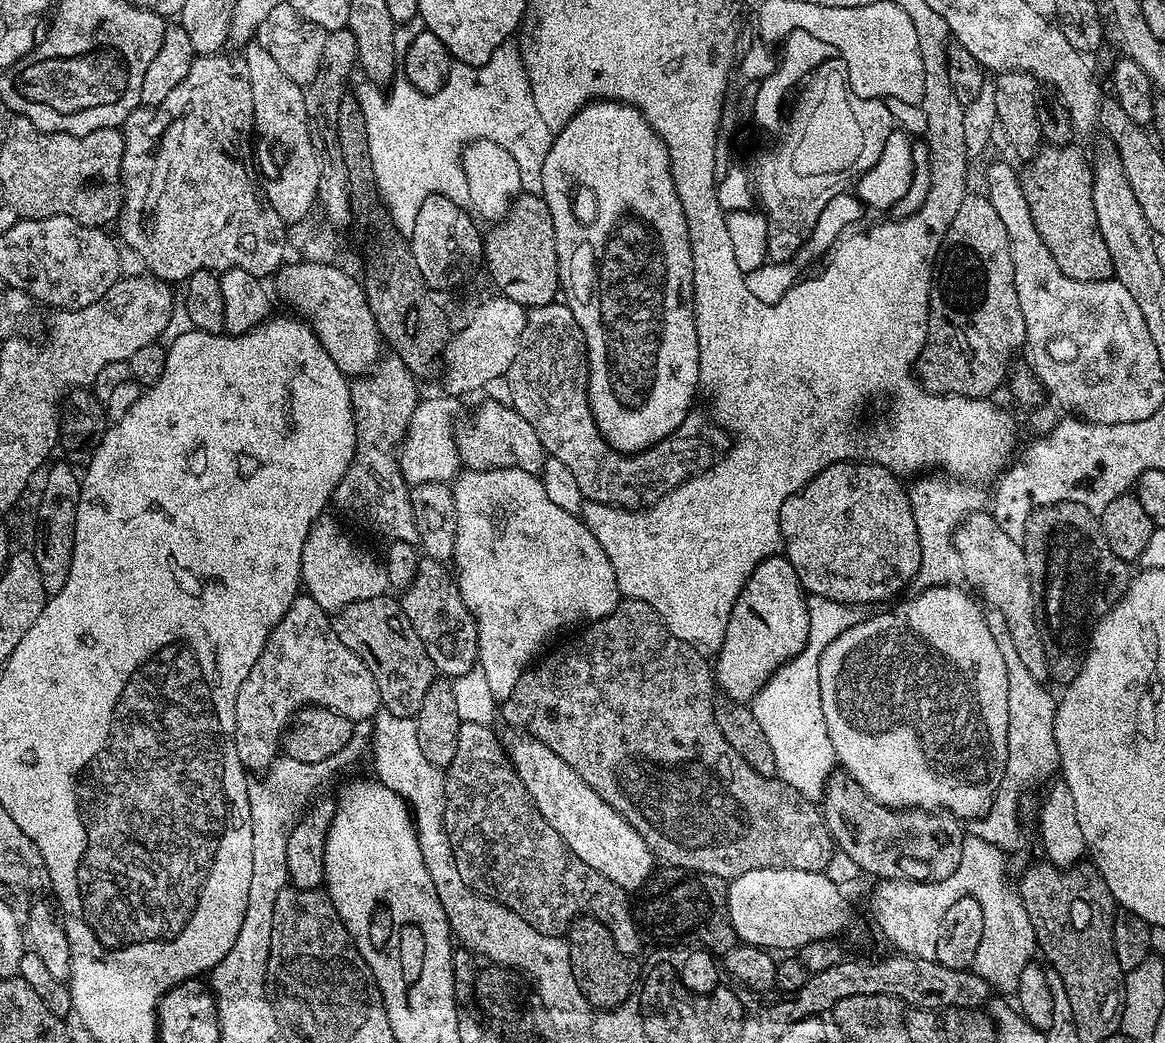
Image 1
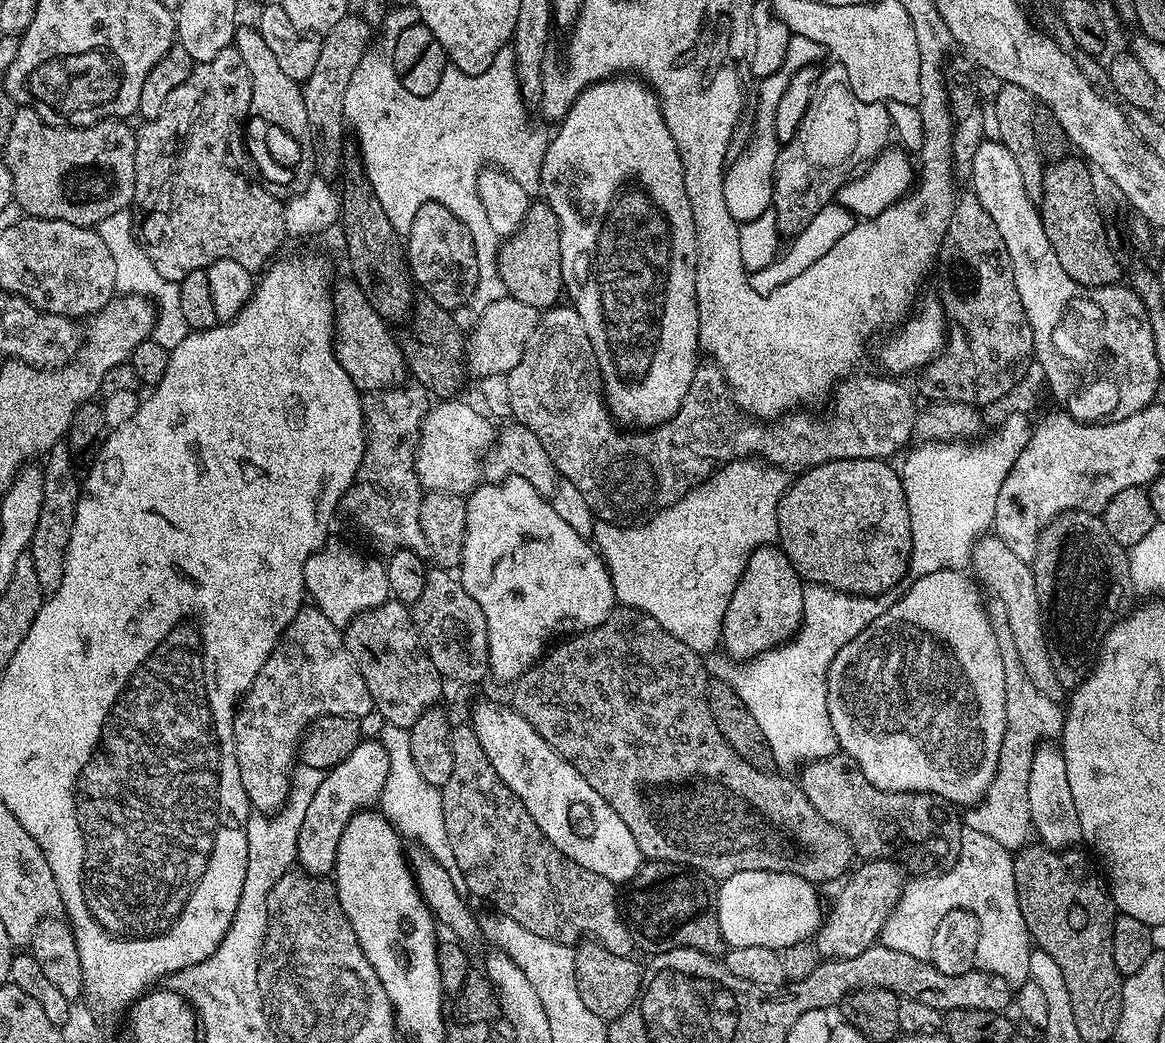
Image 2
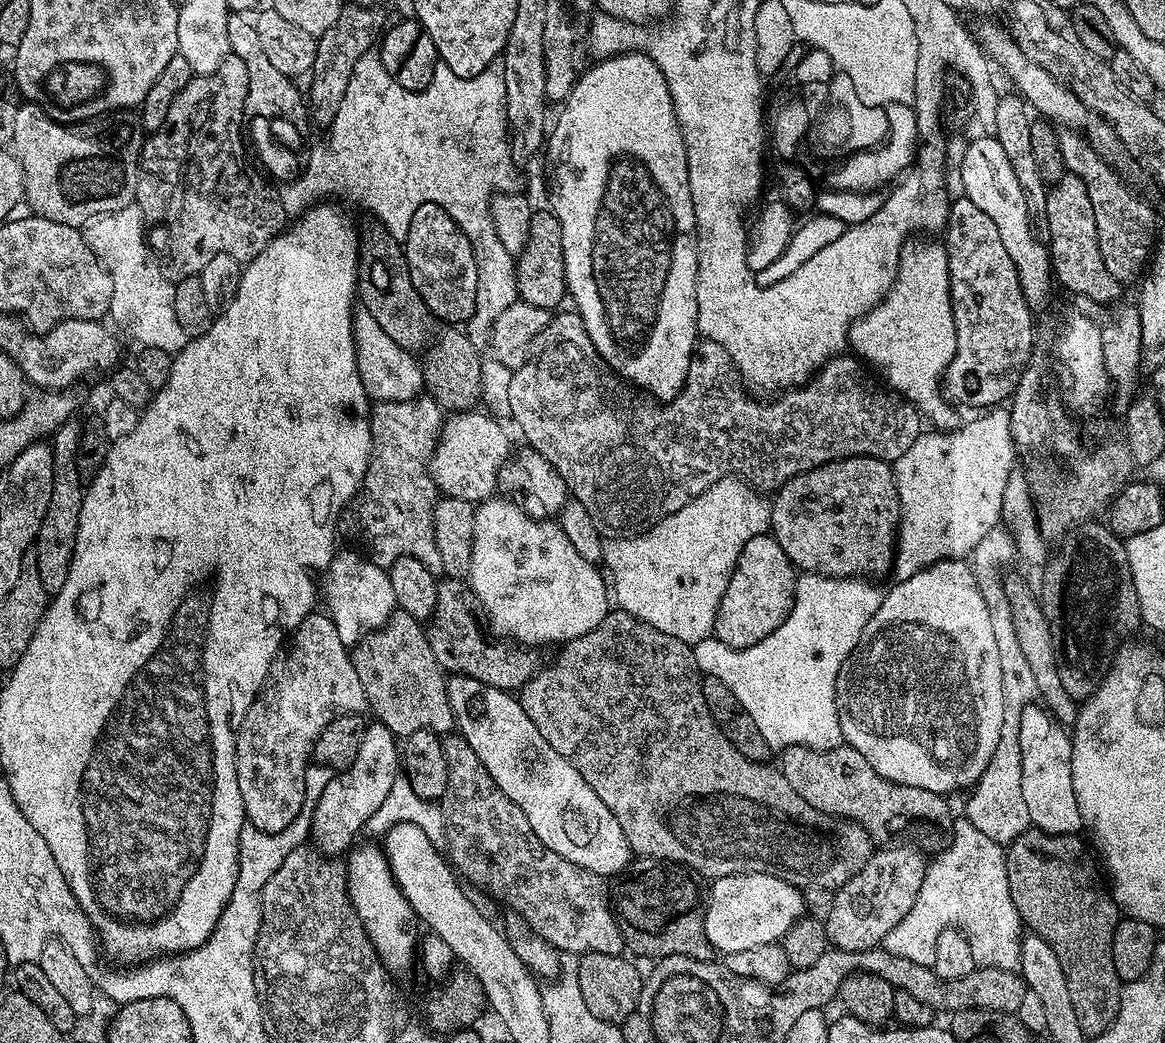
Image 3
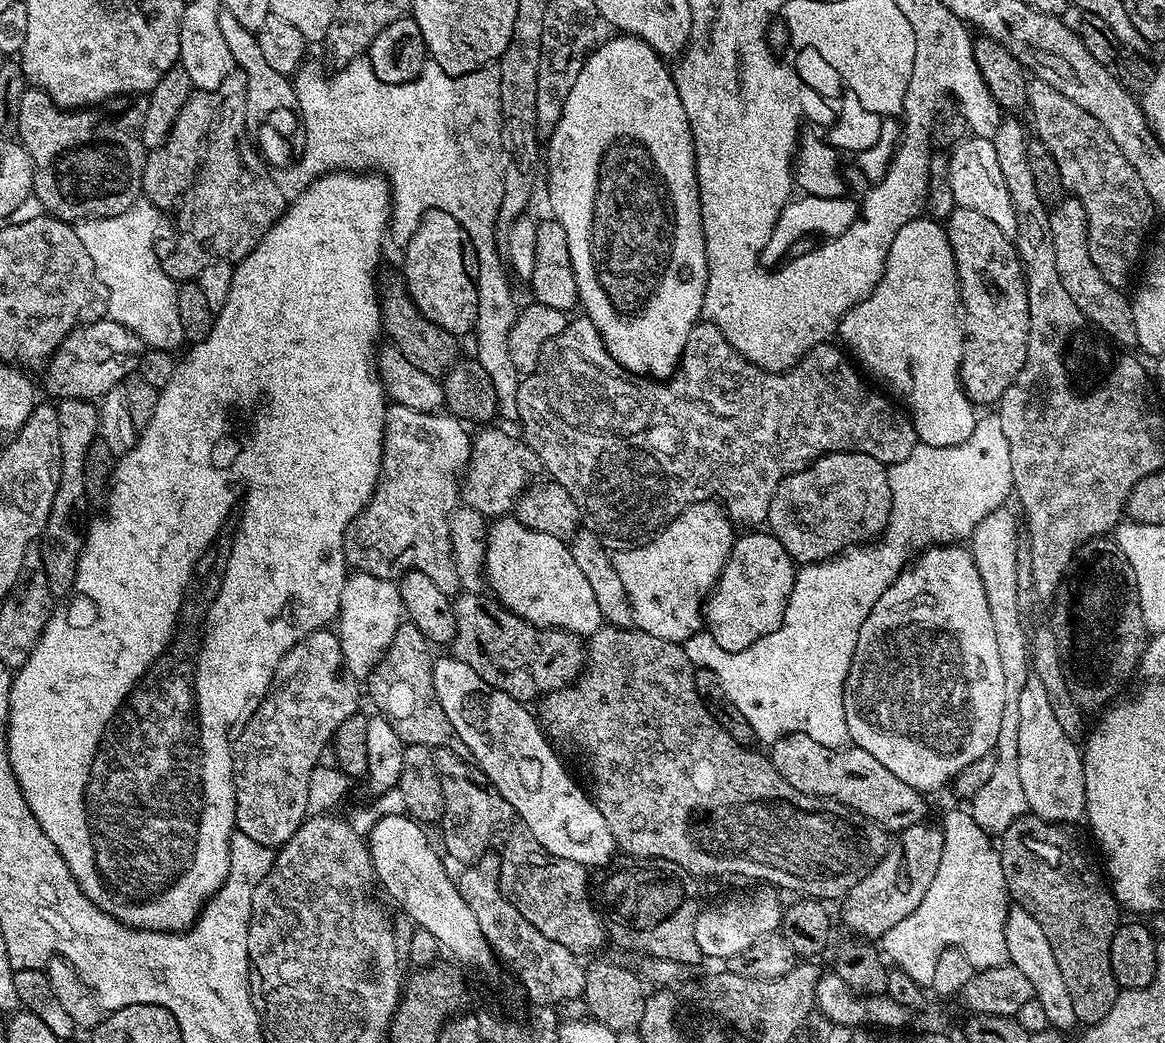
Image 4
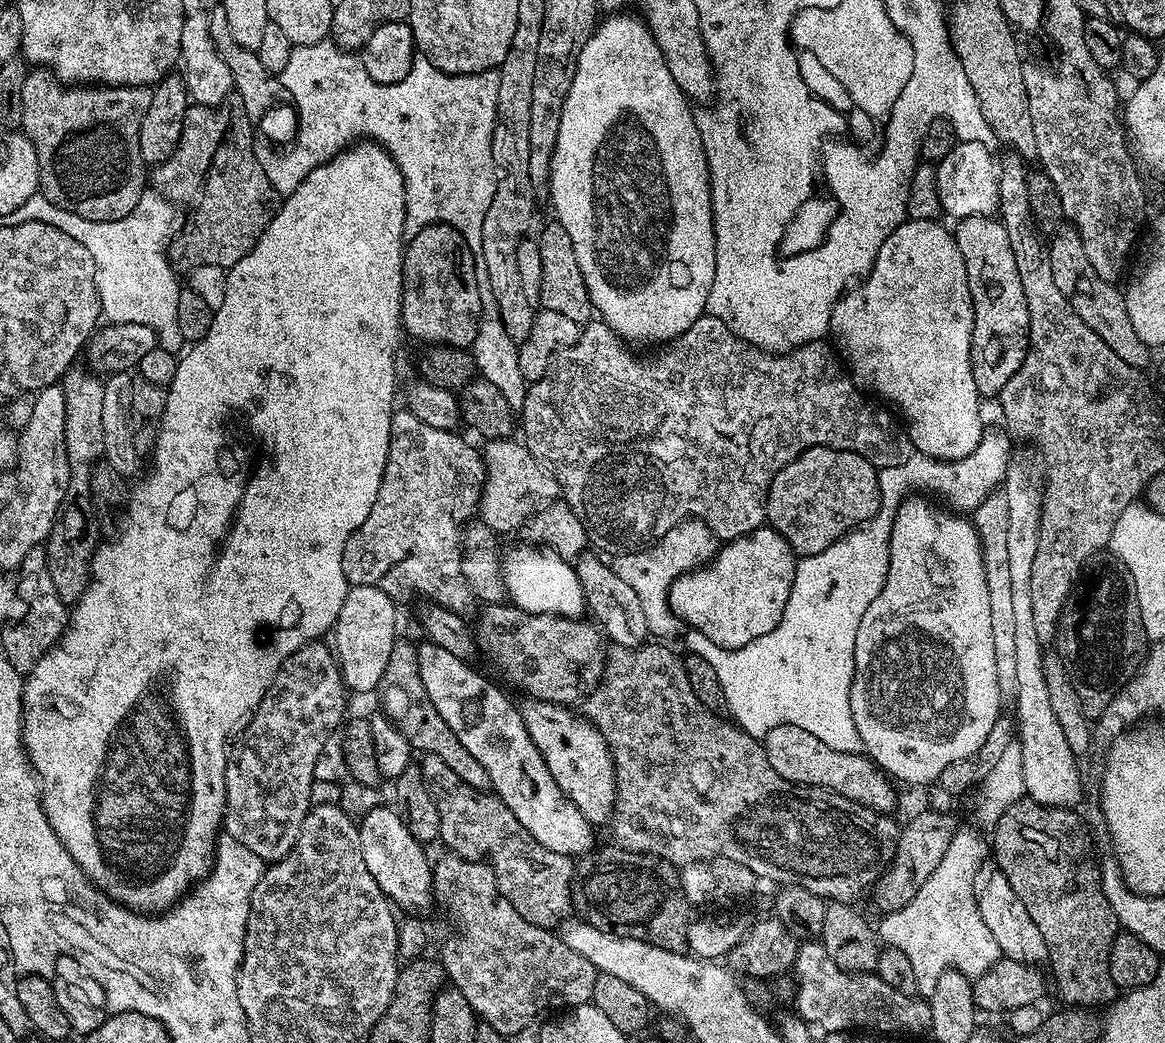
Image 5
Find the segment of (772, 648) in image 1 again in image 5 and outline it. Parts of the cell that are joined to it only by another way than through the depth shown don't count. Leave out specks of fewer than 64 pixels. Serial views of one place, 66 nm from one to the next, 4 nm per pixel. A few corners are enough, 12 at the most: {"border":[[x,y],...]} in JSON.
{"border":[[771,526],[678,577],[668,605],[714,646],[782,622],[797,559]]}

